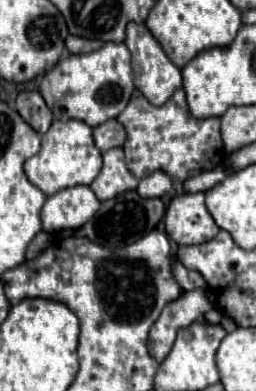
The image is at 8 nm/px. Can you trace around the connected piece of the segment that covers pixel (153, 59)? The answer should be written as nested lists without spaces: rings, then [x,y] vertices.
[[[129,22],[127,24],[127,38],[125,38],[125,46],[129,48],[131,56],[133,56],[133,74],[135,74],[135,88],[155,106],[161,106],[163,102],[167,102],[171,98],[171,94],[181,88],[183,76],[181,70],[167,58],[167,54],[163,52],[163,48],[159,46],[159,42],[153,38],[153,34],[147,30],[145,24],[137,24],[137,22]]]

